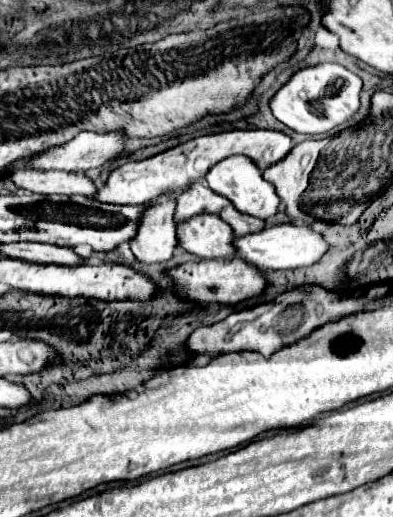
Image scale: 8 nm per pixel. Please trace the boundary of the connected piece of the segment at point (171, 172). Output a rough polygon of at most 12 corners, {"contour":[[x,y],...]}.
{"contour":[[281,131],[205,135],[115,169],[97,199],[179,195],[231,155],[259,169],[295,147]]}

